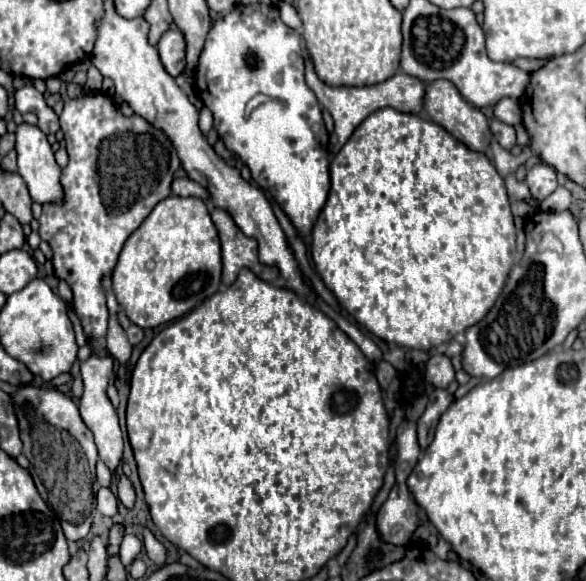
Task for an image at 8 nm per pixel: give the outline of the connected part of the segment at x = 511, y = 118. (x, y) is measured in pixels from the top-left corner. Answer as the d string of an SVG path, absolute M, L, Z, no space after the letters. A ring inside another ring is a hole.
M502 98L496 106L494 106L494 116L510 126L516 126L522 122L522 110L518 100L514 98Z

